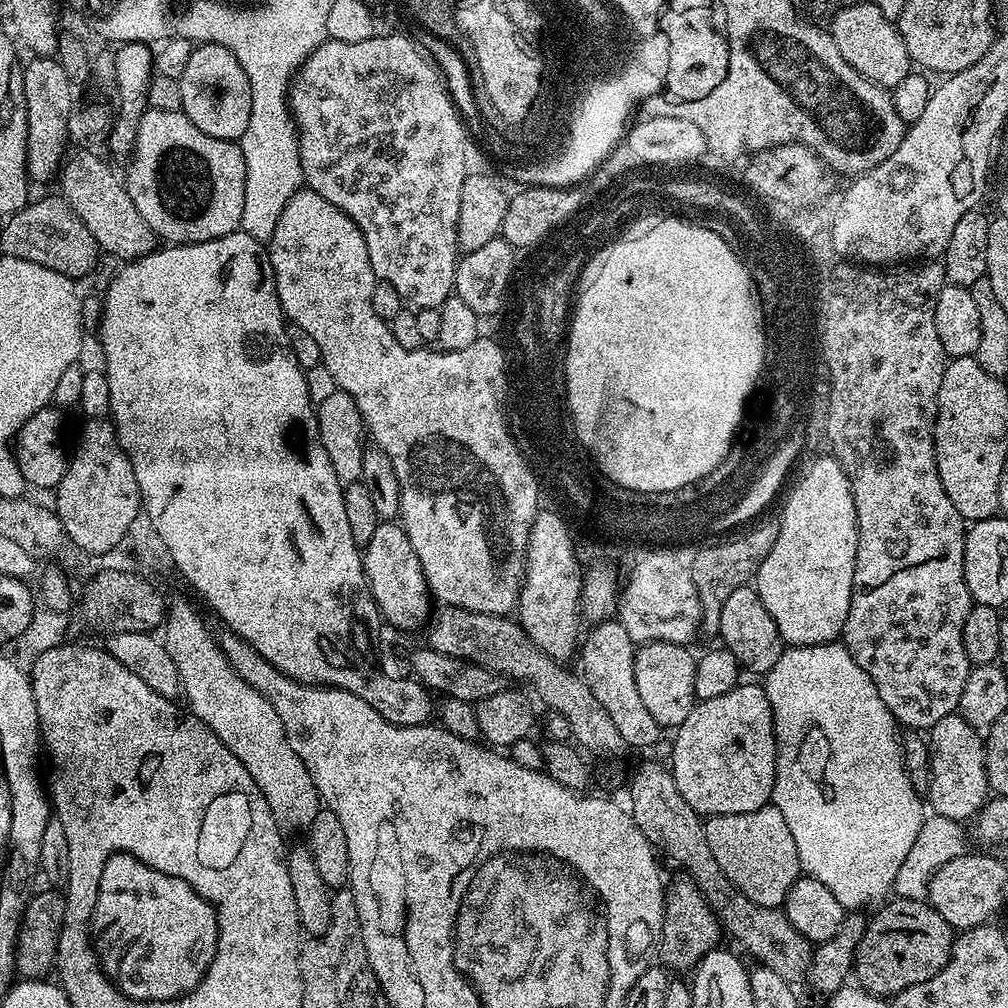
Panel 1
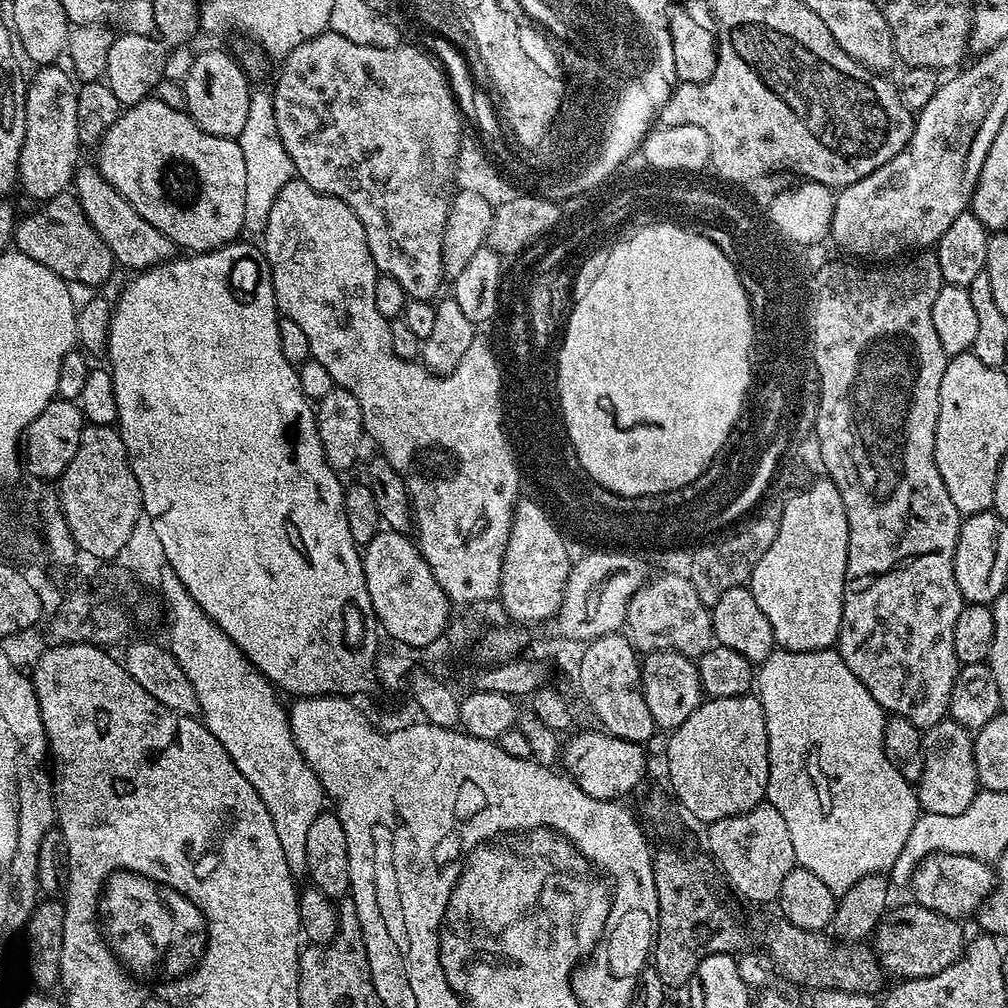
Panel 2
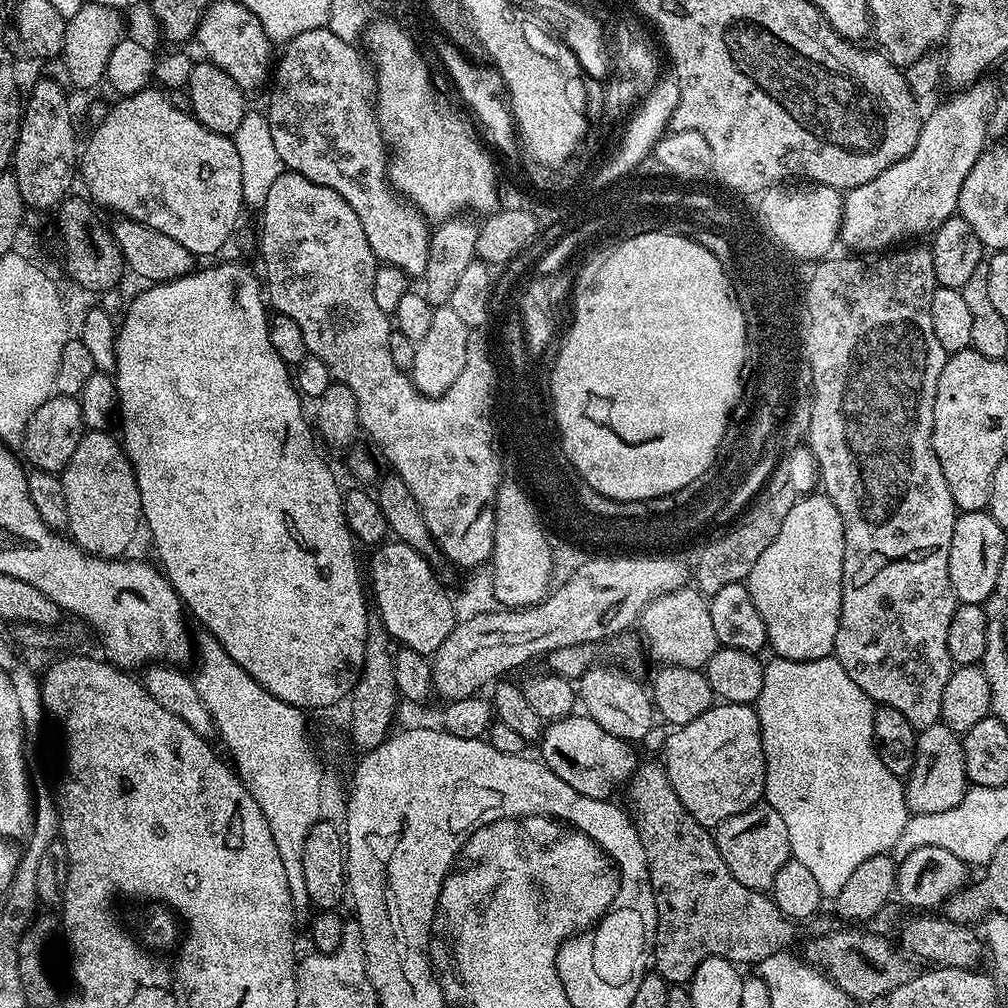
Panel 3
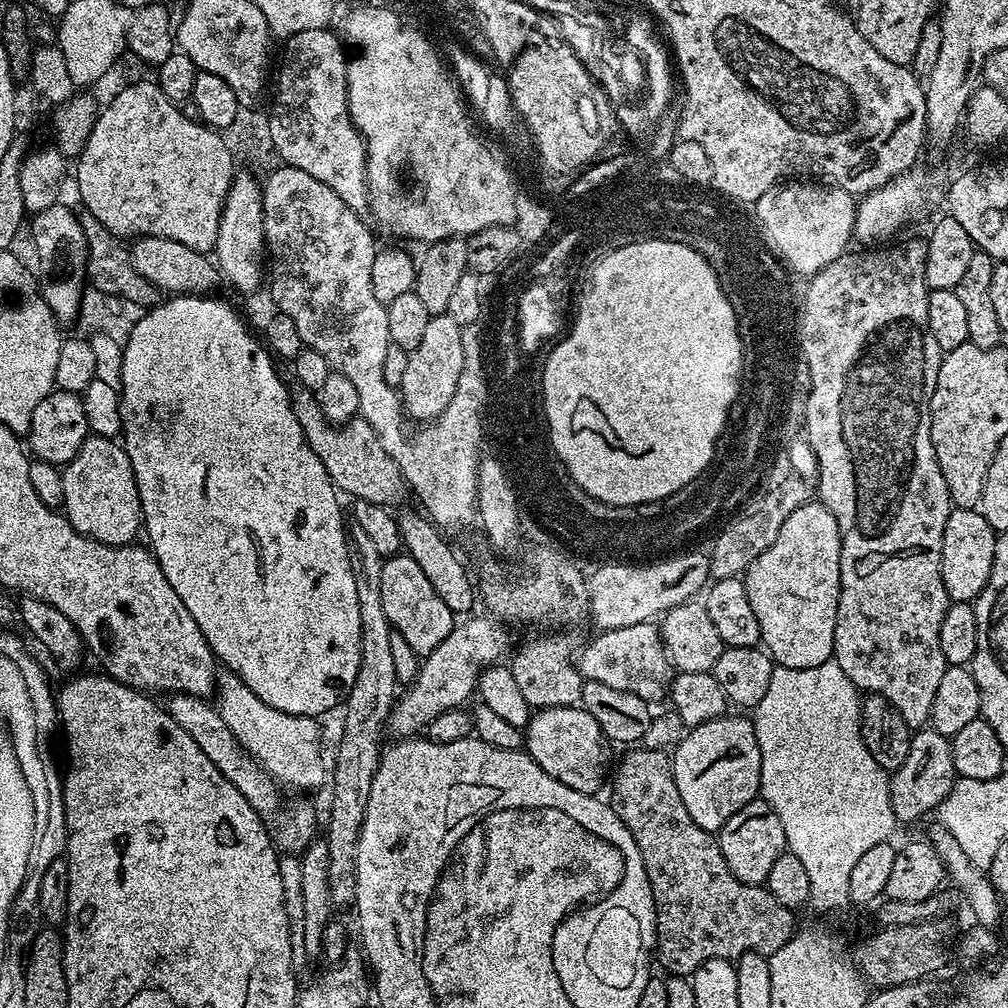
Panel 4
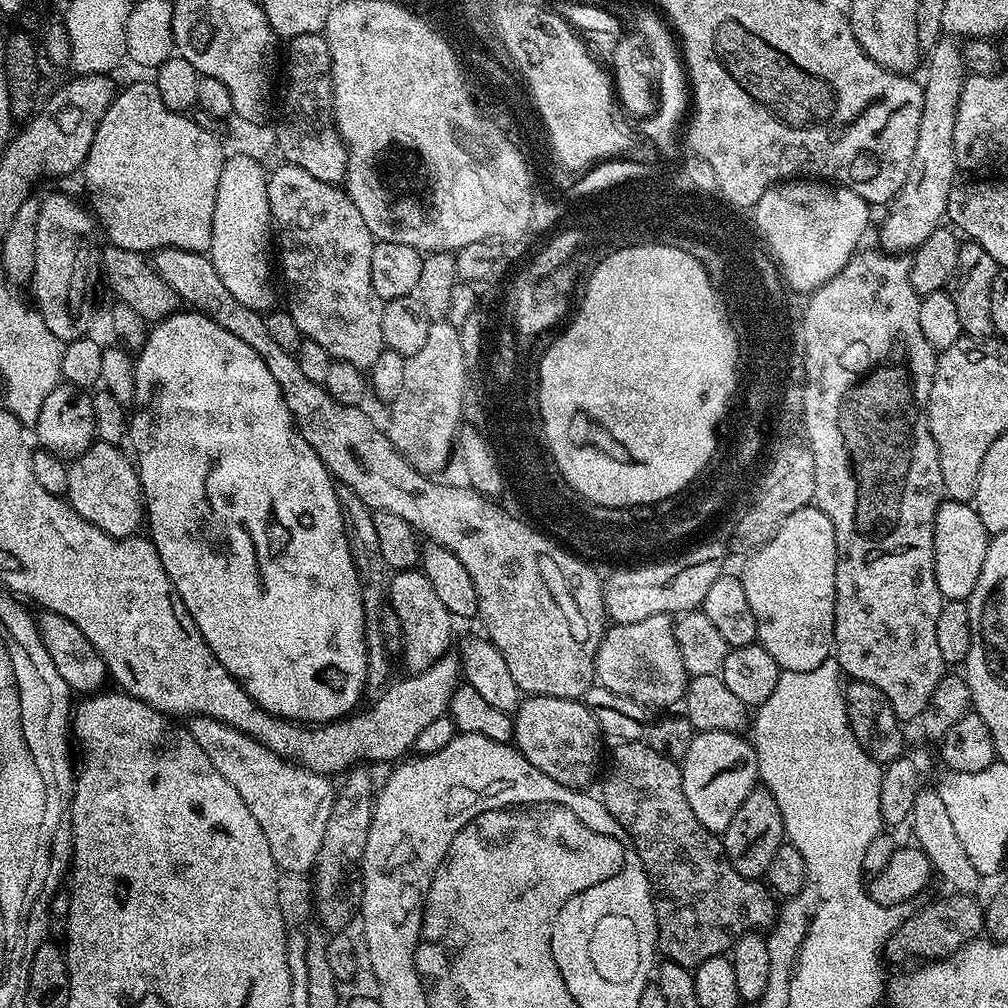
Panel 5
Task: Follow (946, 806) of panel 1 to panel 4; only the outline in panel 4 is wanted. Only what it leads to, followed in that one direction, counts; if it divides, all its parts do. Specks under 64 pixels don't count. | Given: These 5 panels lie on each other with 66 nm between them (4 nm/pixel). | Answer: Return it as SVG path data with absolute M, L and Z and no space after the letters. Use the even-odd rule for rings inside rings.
M930 726L913 731L906 762L902 762L902 766L898 766L898 770L890 776L890 802L897 821L901 825L912 824L922 819L927 812L935 813L957 779L951 739L938 734Z

